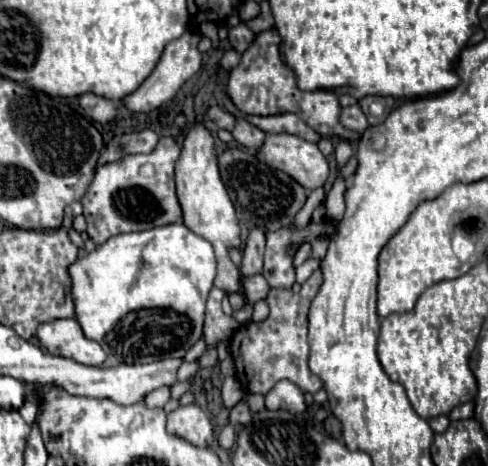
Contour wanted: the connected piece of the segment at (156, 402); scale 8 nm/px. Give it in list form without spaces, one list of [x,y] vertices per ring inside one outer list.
[[[170,387],[168,389],[156,389],[152,393],[148,393],[146,397],[146,405],[148,407],[164,407],[164,403],[170,401]]]

